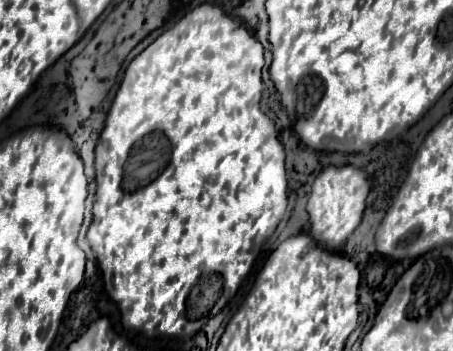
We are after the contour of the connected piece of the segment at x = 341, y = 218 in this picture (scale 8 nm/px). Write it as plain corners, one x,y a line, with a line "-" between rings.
355,165
325,167
315,177
313,187
311,187
311,197
307,201
311,235
315,237
315,241
319,241
323,247
333,249
333,251
341,249
345,245
347,237
353,233
353,229
361,221
367,195
369,195
369,181
367,181
367,175
363,169
359,169

